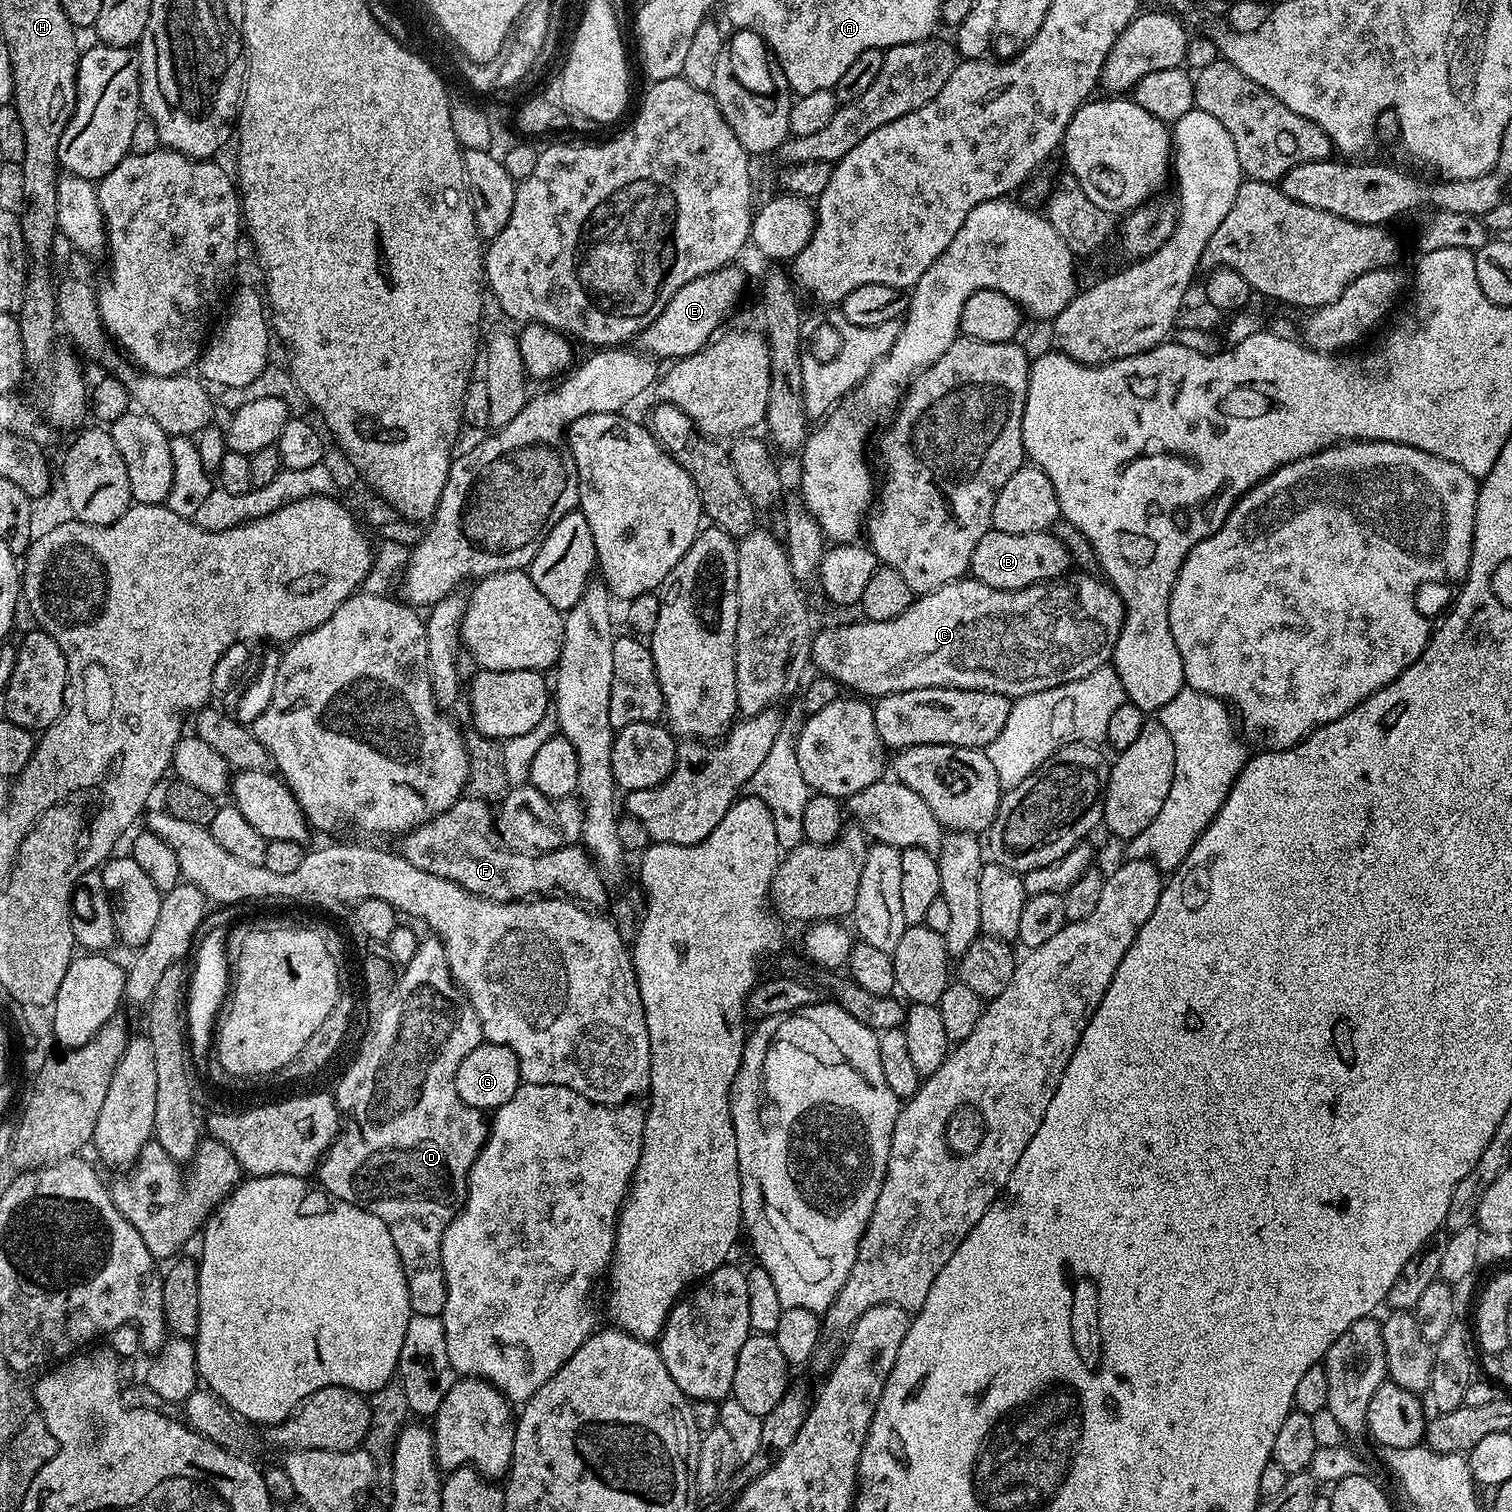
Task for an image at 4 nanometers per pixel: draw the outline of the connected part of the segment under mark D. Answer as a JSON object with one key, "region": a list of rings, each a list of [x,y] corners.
{"region":[[[421,939],[418,950],[414,950],[414,958],[410,958],[410,962],[403,965],[402,971],[399,973],[397,989],[394,992],[394,1002],[391,1003],[388,1011],[384,1012],[373,1037],[365,1037],[359,1041],[361,1042],[360,1053],[356,1052],[351,1057],[350,1063],[343,1069],[340,1076],[344,1077],[337,1082],[336,1088],[334,1087],[336,1109],[340,1111],[342,1127],[340,1133],[336,1135],[336,1141],[328,1147],[324,1159],[318,1165],[318,1177],[320,1176],[318,1184],[330,1194],[334,1194],[334,1198],[342,1198],[342,1202],[350,1202],[354,1206],[374,1214],[374,1218],[382,1218],[382,1222],[386,1222],[386,1230],[390,1230],[390,1238],[394,1238],[394,1250],[398,1250],[398,1258],[404,1267],[404,1277],[413,1313],[443,1317],[446,1306],[446,1282],[442,1270],[442,1238],[446,1234],[450,1222],[460,1214],[460,1209],[465,1207],[468,1199],[468,1175],[478,1158],[478,1154],[484,1149],[490,1124],[481,1109],[472,1108],[469,1104],[464,1104],[462,1098],[458,1098],[458,1090],[456,1089],[458,1066],[462,1066],[462,1058],[466,1058],[466,1054],[470,1054],[470,1050],[474,1050],[481,1044],[482,1033],[474,1006],[468,1001],[467,996],[454,986],[452,975],[448,973],[448,959],[443,943],[439,939],[431,939]]]}

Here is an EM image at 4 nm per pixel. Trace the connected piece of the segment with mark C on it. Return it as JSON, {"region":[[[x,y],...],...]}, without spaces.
{"region":[[[1092,574],[1069,575],[1067,578],[1049,580],[1042,584],[1035,584],[1029,588],[1020,588],[1017,592],[1010,590],[998,590],[986,586],[980,580],[965,578],[955,580],[946,586],[942,586],[933,592],[925,592],[913,599],[912,605],[898,618],[889,620],[866,620],[861,619],[860,624],[840,624],[837,628],[824,628],[812,637],[811,663],[820,667],[819,671],[830,679],[836,680],[845,689],[853,688],[853,693],[864,698],[879,698],[889,696],[895,692],[906,690],[922,690],[923,688],[961,688],[962,690],[974,690],[975,692],[993,692],[1009,698],[1045,692],[1054,686],[1062,686],[1066,682],[1074,682],[1078,678],[1086,678],[1094,670],[1105,667],[1111,661],[1112,651],[1118,642],[1118,634],[1124,625],[1126,609],[1120,600],[1120,593],[1111,584],[1103,579],[1095,580]]]}

